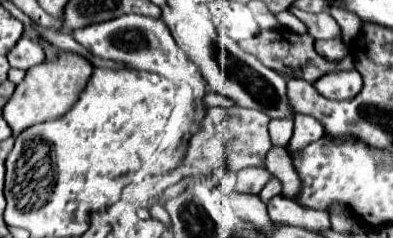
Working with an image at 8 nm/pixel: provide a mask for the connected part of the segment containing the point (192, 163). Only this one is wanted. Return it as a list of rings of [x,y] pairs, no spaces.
[[[207,108],[205,120],[201,122],[201,132],[197,132],[197,136],[191,138],[182,164],[165,177],[161,177],[162,187],[172,186],[184,177],[194,174],[209,174],[222,165],[233,172],[241,166],[263,166],[265,154],[271,148],[267,130],[269,122],[271,118],[265,116],[265,112],[257,112],[251,108]]]

